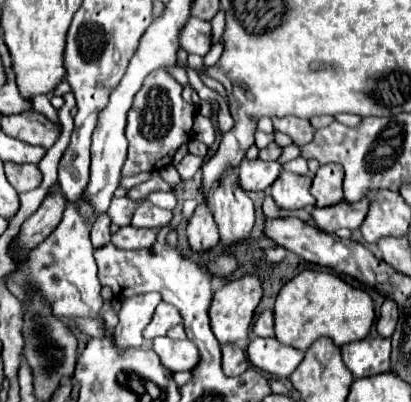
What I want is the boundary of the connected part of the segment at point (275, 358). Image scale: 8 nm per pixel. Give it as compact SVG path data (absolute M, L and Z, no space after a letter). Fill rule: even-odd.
M253 338L247 348L249 362L277 378L287 378L301 364L305 352L283 346L277 338Z

